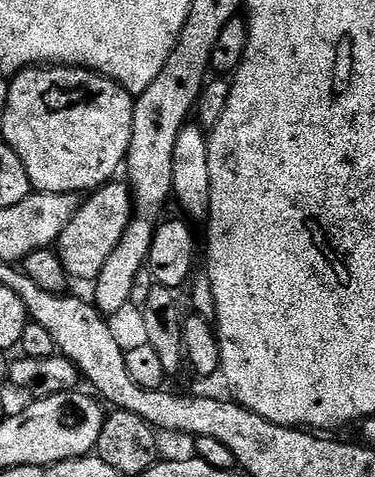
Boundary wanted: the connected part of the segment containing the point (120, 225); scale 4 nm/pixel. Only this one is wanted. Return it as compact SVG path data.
M110 180L97 187L88 195L89 198L80 203L71 216L67 228L55 243L55 249L66 274L70 279L86 284L92 283L103 272L103 264L107 264L107 256L115 252L115 244L123 240L123 232L127 232L127 224L133 219L133 195L124 181Z

